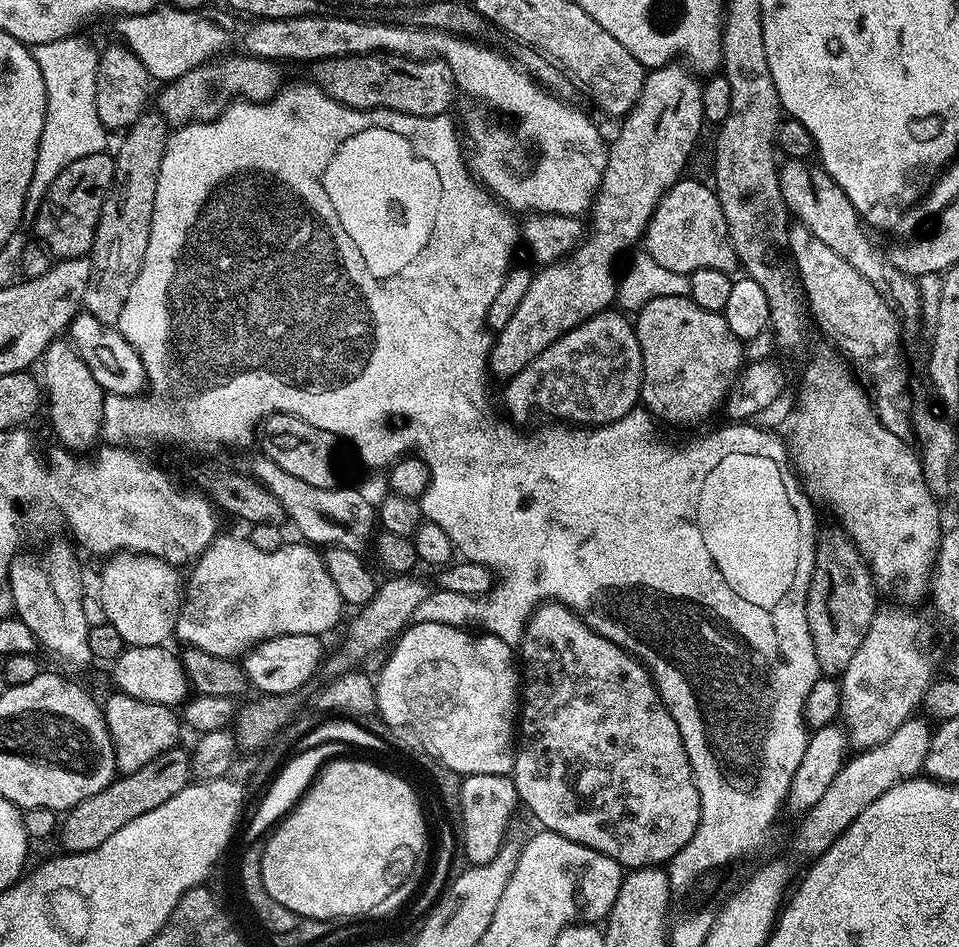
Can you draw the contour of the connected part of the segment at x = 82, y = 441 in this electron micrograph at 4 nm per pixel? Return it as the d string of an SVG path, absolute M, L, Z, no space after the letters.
M57 338L52 341L43 354L43 364L42 388L46 393L46 408L48 406L50 410L57 436L62 439L59 441L72 450L91 449L97 443L95 440L102 436L106 393L79 356L78 350L67 339Z

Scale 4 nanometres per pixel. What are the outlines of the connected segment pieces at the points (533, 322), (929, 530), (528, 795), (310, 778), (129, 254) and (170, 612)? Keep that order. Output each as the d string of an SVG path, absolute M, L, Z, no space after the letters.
M673 62L671 64L663 64L660 68L653 68L645 75L644 89L642 94L638 98L638 102L632 107L631 112L627 113L623 117L624 125L620 128L620 133L616 136L616 141L611 141L608 150L608 161L604 167L604 177L600 183L600 190L596 193L596 203L592 205L590 209L590 216L593 216L592 224L590 220L590 231L587 233L586 239L581 243L580 247L574 252L568 253L562 260L557 260L555 264L543 265L533 275L530 287L526 290L526 295L522 298L521 305L515 310L513 317L503 328L497 331L495 338L493 339L493 345L488 353L488 367L493 377L500 377L501 380L509 380L516 376L526 366L538 358L538 354L542 354L542 350L546 350L546 346L550 346L558 338L565 336L570 329L574 326L578 326L582 322L586 322L590 318L594 318L599 312L607 312L613 307L614 301L617 299L617 283L618 283L618 270L616 272L615 264L619 262L620 255L623 254L627 248L629 250L635 249L636 243L641 243L642 237L647 233L648 223L652 217L652 212L656 208L656 204L663 198L664 193L668 189L676 185L680 179L685 175L684 167L688 164L688 159L692 156L692 147L696 144L696 139L700 136L700 131L706 128L706 121L704 119L704 111L702 110L702 90L704 89L701 77L697 75L691 67L685 66L680 62Z
M831 351L820 352L809 362L800 380L796 405L784 420L782 439L791 467L795 475L796 472L800 475L803 495L805 492L813 505L829 508L840 519L837 520L839 527L848 533L848 538L864 555L877 589L896 588L904 600L920 600L923 596L925 599L942 535L940 508L936 505L938 498L926 482L917 449L909 441L908 445L903 435L895 436L886 430L865 385L854 375L849 361L839 351Z
M545 602L532 613L528 625L518 645L518 668L522 673L522 703L518 708L518 747L516 761L510 773L516 783L516 795L519 803L532 811L541 829L557 832L582 846L590 846L618 862L621 868L651 868L667 865L669 860L694 838L700 821L700 799L696 783L692 777L690 758L686 754L686 746L682 742L682 734L678 734L678 726L674 718L670 718L670 710L662 702L659 690L652 682L652 675L647 668L631 656L624 648L614 642L602 638L594 630L590 630L579 619L575 612L562 604Z
M330 743L314 746L313 749L305 752L296 752L276 772L274 779L263 793L264 801L261 802L260 809L253 814L252 821L248 824L249 837L267 837L270 826L275 825L294 808L300 808L300 804L304 804L304 800L308 800L308 796L312 796L312 788L316 788L316 784L320 784L320 780L324 780L324 772L328 772L328 768L336 768L336 764L368 764L368 768L376 768L376 772L380 772L386 767L385 761L375 751L352 747L349 744Z
M146 110L138 118L138 122L134 122L126 129L123 133L124 141L121 142L120 149L114 152L116 177L112 183L112 188L108 191L108 197L104 199L104 205L98 218L96 237L90 253L92 284L86 290L83 303L86 311L104 324L119 325L122 306L126 306L130 286L134 286L134 278L138 278L138 270L142 270L142 262L146 258L146 246L150 246L150 222L154 218L156 183L169 135L170 125L159 111Z
M131 552L115 553L103 564L105 566L100 576L100 588L96 590L96 596L105 610L107 623L116 628L125 645L140 647L167 643L175 633L177 616L183 604L182 578L178 576L179 569L157 556Z

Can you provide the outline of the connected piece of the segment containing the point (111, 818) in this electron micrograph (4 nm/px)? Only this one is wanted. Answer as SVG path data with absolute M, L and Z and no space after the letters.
M177 746L166 750L166 754L158 754L158 758L154 758L154 762L146 762L146 766L142 766L142 770L134 770L134 774L129 776L120 776L113 780L110 786L106 786L106 790L78 802L78 806L68 809L58 828L60 844L64 847L61 849L68 854L94 850L98 846L102 846L102 842L106 842L106 838L110 838L110 834L122 830L122 826L126 826L126 822L134 822L134 818L142 818L142 814L150 814L150 810L158 810L158 806L170 802L170 798L174 798L174 794L178 794L178 790L185 788L193 779L192 757L185 749L184 752L182 749L183 747Z

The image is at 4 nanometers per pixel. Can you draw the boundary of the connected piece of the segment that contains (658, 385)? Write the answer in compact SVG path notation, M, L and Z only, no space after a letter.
M687 296L658 297L646 302L634 316L636 337L642 350L644 385L640 391L643 407L657 421L668 424L696 424L704 420L715 408L723 405L727 395L742 371L746 352L742 341L726 326L726 318L718 312L702 310Z

